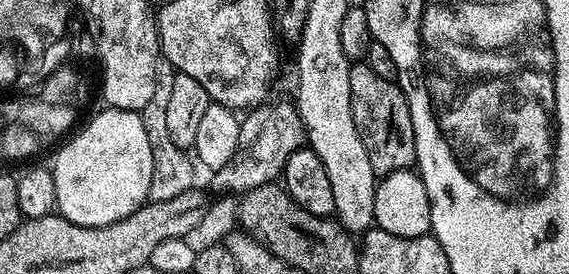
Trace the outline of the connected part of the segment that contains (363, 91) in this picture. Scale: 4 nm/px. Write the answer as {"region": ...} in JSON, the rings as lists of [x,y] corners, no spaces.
{"region":[[[355,62],[349,74],[351,109],[359,137],[369,154],[369,166],[373,166],[376,177],[388,176],[391,172],[402,172],[415,164],[415,135],[413,118],[407,105],[407,97],[398,83],[377,78],[366,63]]]}

